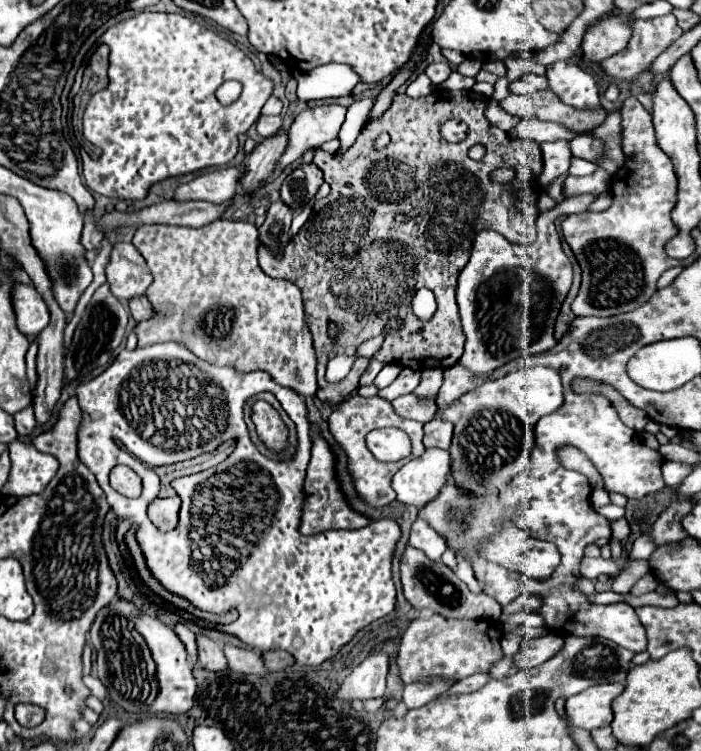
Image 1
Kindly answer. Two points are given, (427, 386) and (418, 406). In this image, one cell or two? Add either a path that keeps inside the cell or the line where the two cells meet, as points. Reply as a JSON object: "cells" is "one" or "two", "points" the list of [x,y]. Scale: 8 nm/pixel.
{"cells":"two","points":[[414,392],[418,396],[423,396],[426,398],[435,397]]}

